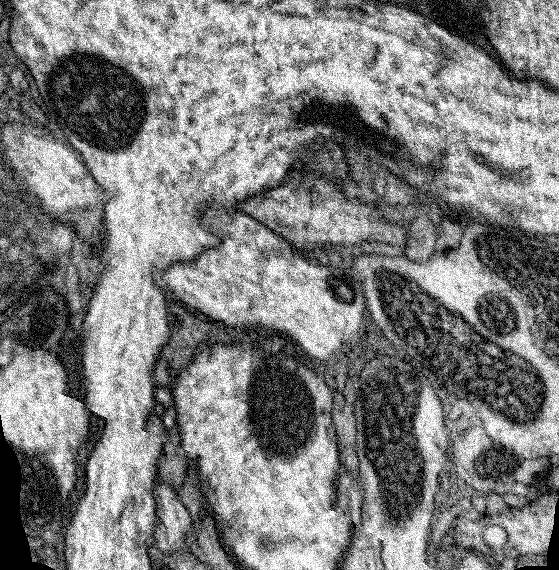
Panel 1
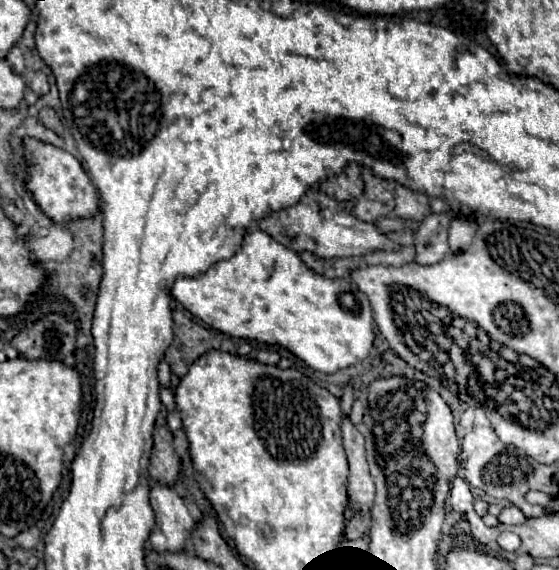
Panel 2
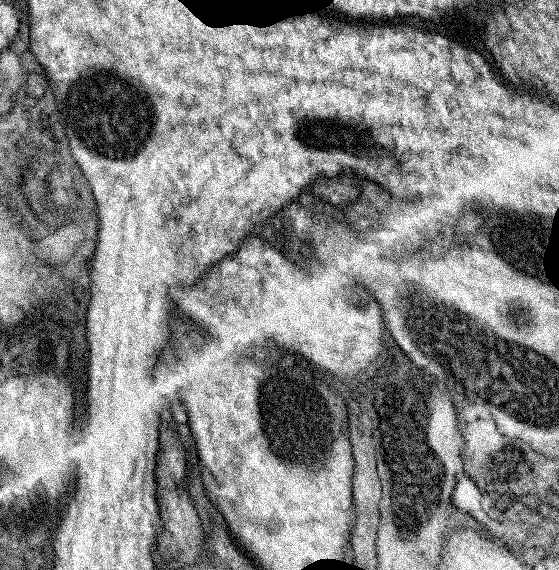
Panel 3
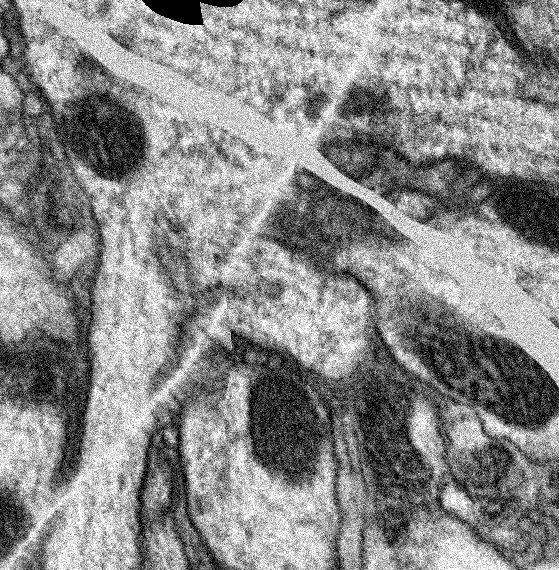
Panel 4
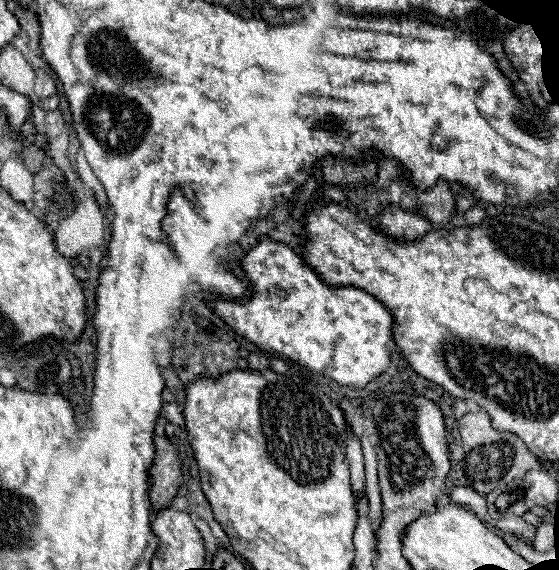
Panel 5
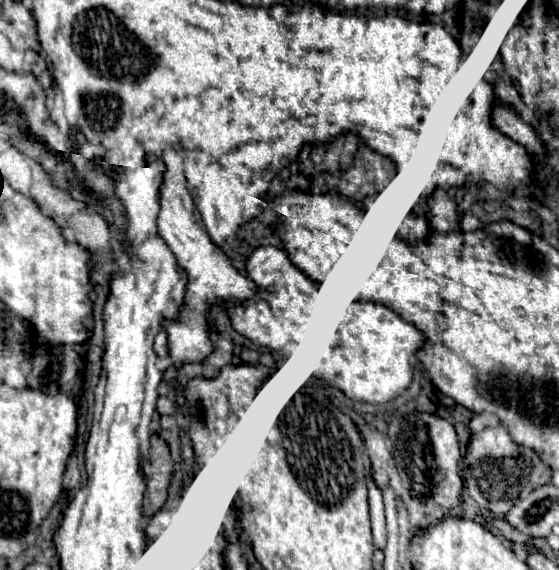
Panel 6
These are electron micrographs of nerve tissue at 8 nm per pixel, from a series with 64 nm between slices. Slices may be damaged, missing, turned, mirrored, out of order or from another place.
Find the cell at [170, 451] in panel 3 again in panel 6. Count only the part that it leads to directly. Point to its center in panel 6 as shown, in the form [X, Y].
[160, 468]

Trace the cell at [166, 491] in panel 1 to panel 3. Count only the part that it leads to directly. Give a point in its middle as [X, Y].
[183, 535]

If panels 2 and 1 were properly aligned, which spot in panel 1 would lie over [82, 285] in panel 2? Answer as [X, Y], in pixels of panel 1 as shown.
[78, 279]

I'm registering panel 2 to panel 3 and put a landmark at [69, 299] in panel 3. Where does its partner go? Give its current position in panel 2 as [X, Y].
[75, 295]

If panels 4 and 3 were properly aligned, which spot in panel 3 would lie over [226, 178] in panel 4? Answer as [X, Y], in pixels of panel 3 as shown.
[241, 176]

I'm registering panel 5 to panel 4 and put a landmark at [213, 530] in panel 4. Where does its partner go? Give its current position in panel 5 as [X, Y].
[226, 502]

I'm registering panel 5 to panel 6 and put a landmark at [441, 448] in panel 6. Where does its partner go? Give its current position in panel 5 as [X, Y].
[424, 431]

